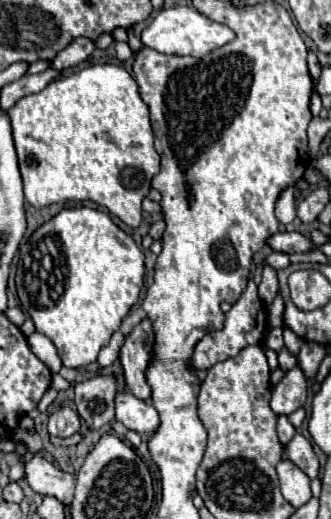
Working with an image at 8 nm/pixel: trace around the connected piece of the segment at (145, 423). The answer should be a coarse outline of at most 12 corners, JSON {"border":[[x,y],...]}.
{"border":[[117,393],[115,419],[145,437],[157,431],[155,407]]}

